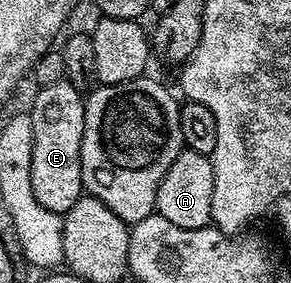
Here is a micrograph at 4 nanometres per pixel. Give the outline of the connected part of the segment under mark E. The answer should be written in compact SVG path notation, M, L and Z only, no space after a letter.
M73 81L56 83L40 88L33 96L30 107L31 161L29 180L33 182L35 197L51 213L64 216L66 211L79 201L83 194L81 185L81 146L85 124L85 99L77 92L78 84Z

